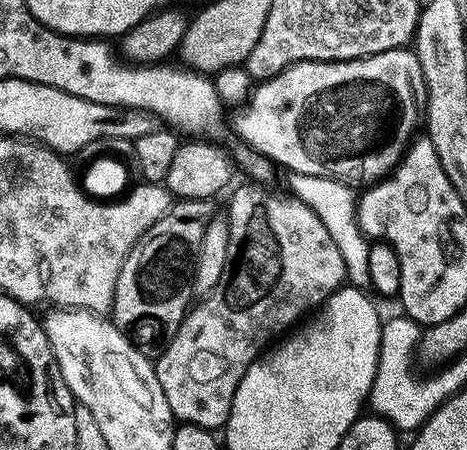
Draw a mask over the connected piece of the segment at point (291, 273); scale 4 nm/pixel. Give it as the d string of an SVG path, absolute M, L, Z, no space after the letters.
M246 184L230 194L229 259L225 263L225 275L221 275L221 283L200 300L203 301L200 305L198 302L188 312L183 326L167 350L158 354L155 365L161 391L165 391L165 399L169 399L169 407L176 422L212 431L226 430L233 411L233 399L237 399L237 387L241 387L241 379L245 379L254 361L263 356L268 346L294 330L306 313L314 314L322 310L327 300L348 284L341 247L333 243L329 227L321 223L312 209L305 207L305 203L301 203L294 195L282 197L279 193L270 193L262 184Z

